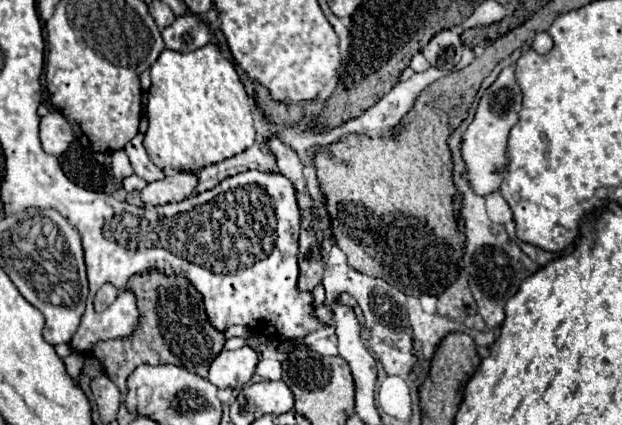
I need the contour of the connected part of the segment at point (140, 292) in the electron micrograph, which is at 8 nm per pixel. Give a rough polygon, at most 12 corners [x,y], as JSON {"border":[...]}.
{"border":[[131,276],[139,322],[91,354],[127,392],[141,364],[201,378],[227,338],[185,276]]}

